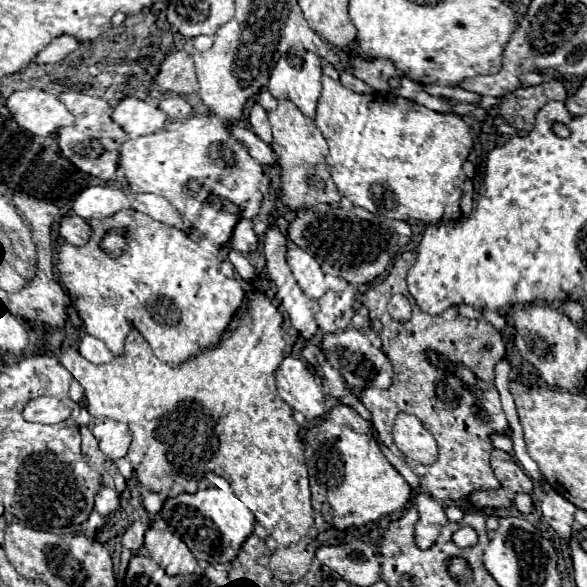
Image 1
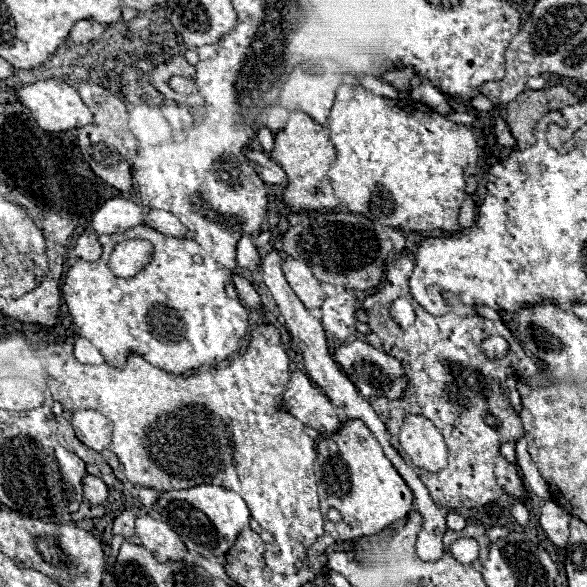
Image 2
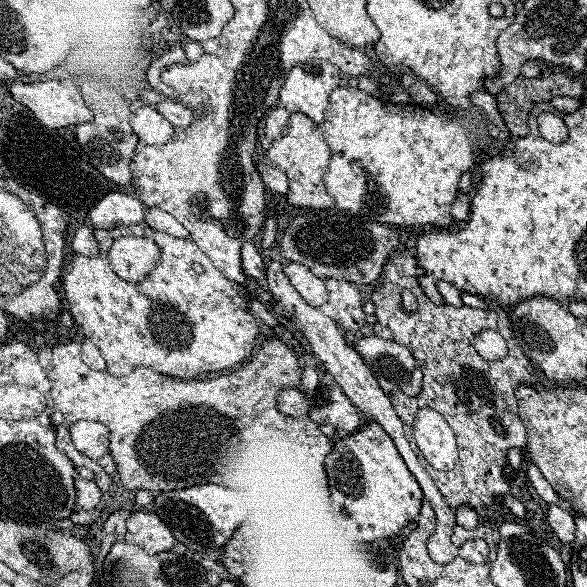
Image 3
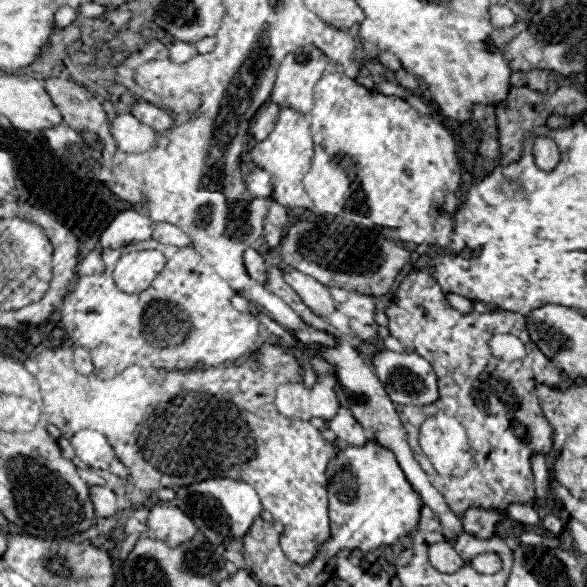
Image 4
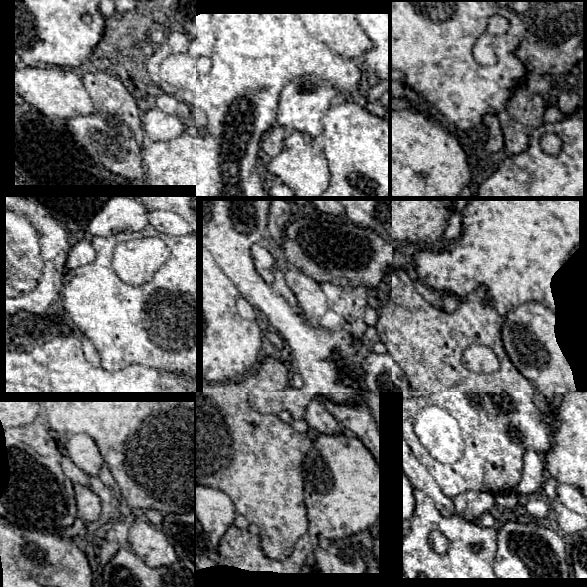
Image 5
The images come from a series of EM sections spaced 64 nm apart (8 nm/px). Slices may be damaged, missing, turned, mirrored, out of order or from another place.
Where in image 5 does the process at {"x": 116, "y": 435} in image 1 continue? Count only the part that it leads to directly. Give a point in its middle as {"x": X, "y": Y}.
{"x": 84, "y": 453}

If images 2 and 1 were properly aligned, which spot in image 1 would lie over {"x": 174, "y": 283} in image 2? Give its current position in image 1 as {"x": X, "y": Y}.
{"x": 169, "y": 267}

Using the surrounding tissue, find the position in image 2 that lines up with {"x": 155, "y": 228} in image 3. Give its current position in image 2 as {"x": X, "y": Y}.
{"x": 154, "y": 228}

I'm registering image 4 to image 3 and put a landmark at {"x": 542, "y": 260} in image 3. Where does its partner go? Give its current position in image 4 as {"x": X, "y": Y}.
{"x": 556, "y": 280}

